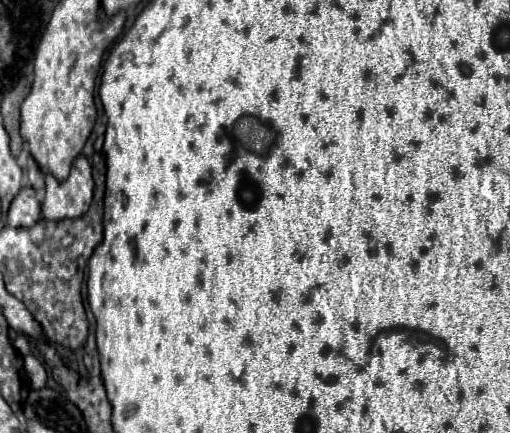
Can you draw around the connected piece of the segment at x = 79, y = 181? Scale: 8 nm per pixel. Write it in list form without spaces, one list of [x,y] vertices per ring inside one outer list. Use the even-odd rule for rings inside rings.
[[[86,157],[72,163],[72,171],[64,183],[46,175],[46,195],[42,201],[42,219],[64,221],[82,217],[92,203],[92,169]]]

